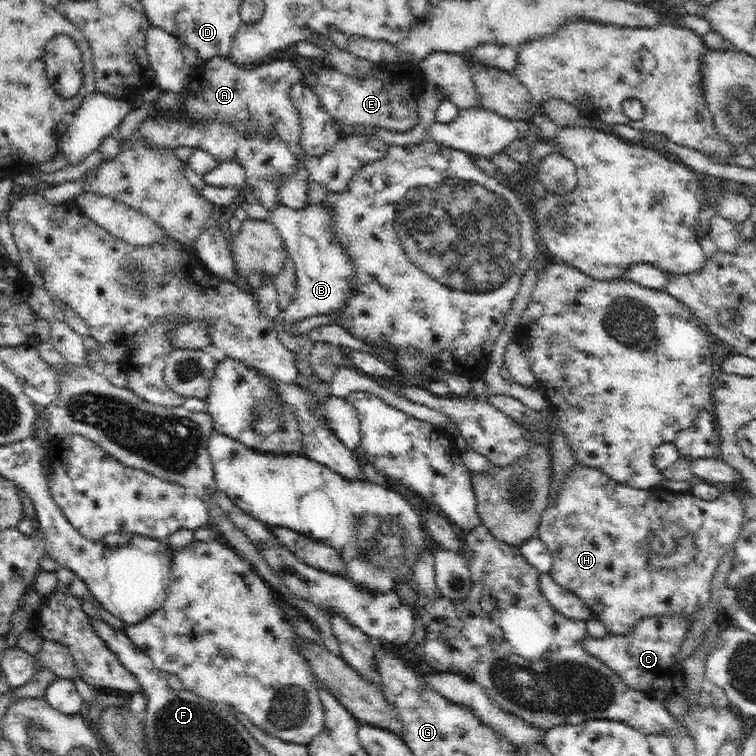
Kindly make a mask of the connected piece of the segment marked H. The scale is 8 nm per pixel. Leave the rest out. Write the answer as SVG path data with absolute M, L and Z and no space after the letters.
M576 464L570 469L568 476L564 478L558 498L556 500L549 498L549 505L542 512L537 530L539 539L547 546L552 555L553 565L549 573L554 581L576 593L582 599L582 602L589 606L592 616L602 622L608 633L628 634L636 626L636 622L640 618L648 618L648 616L676 616L676 614L692 616L692 614L702 610L710 602L710 590L712 590L710 586L712 586L714 572L716 572L722 556L730 548L735 547L735 542L740 536L746 521L742 500L732 493L722 492L722 496L716 498L716 500L702 500L691 492L678 493L667 490L663 486L639 489L616 482L600 468Z

